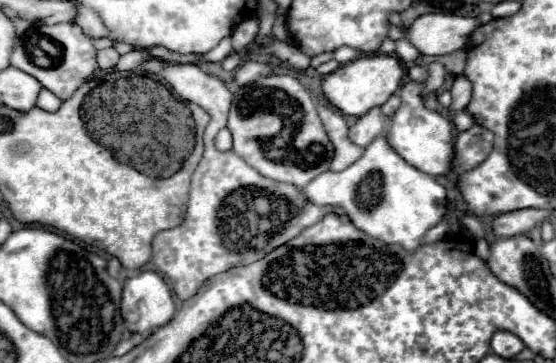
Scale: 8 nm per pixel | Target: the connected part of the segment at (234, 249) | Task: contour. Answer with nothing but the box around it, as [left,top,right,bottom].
[142,61,326,301]

